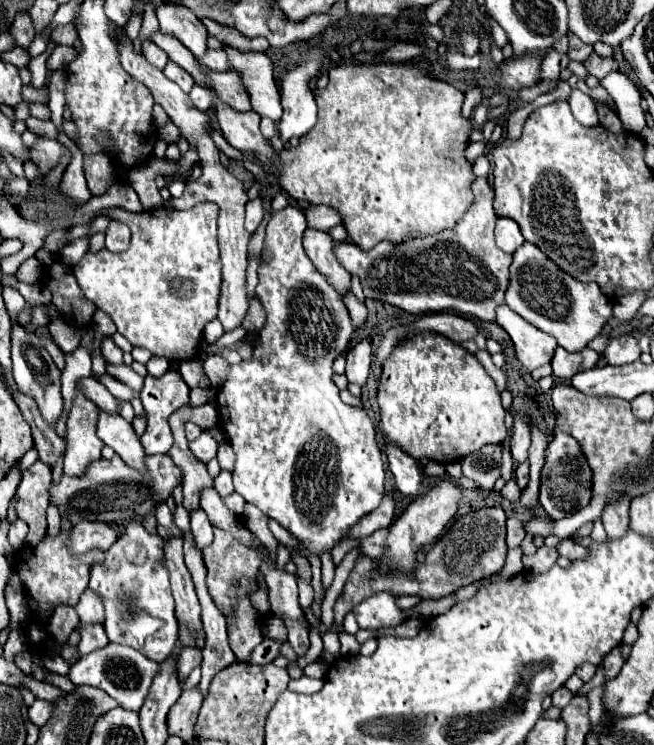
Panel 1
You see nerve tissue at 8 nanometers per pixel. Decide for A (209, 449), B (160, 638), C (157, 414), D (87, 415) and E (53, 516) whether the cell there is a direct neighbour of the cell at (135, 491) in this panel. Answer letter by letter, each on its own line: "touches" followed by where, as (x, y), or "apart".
A: apart
B: touches (131, 518)
C: touches (158, 454)
D: touches (82, 470)
E: touches (58, 510)

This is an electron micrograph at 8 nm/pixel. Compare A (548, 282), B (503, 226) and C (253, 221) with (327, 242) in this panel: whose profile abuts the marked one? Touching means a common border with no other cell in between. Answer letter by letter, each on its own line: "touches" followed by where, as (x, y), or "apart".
A: apart
B: apart
C: apart

